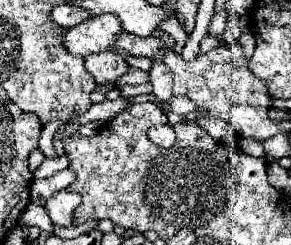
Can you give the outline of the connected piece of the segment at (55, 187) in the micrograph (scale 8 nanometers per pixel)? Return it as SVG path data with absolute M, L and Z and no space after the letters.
M69 169L59 171L59 173L65 173L65 181L61 181L59 177L49 177L49 179L41 179L41 181L33 181L33 185L31 185L31 203L33 205L45 207L45 203L57 191L61 191L63 187L67 187L67 185L71 185L75 181L75 175Z

